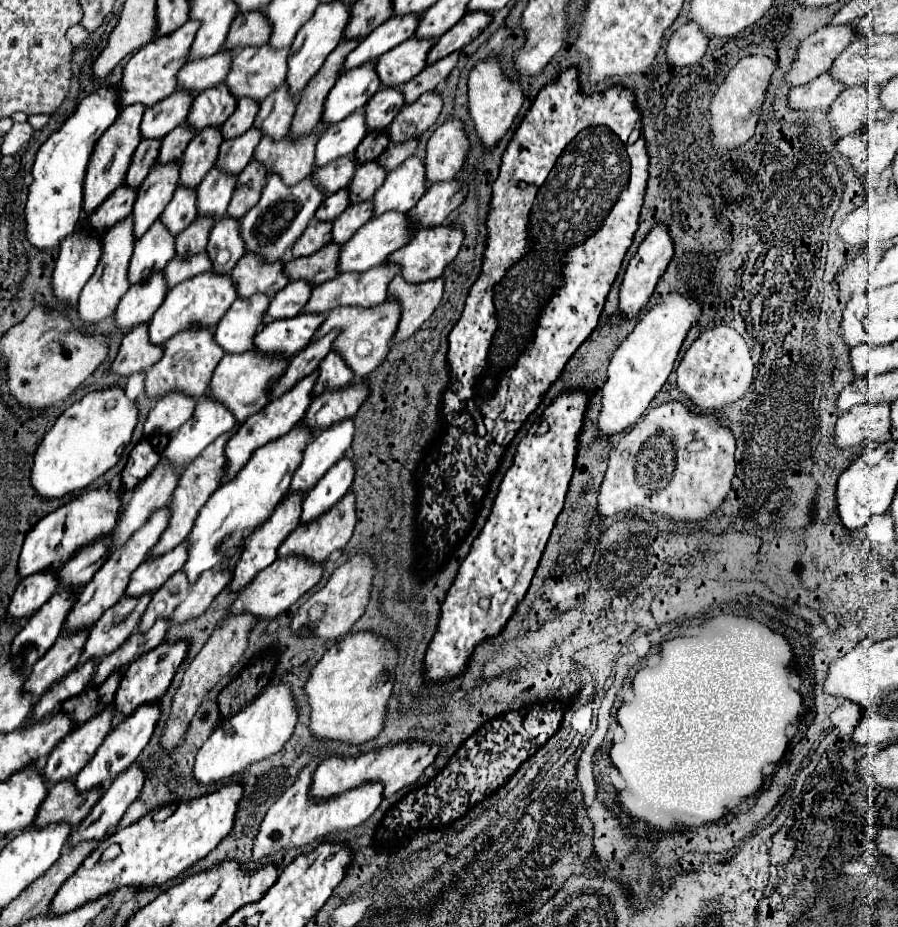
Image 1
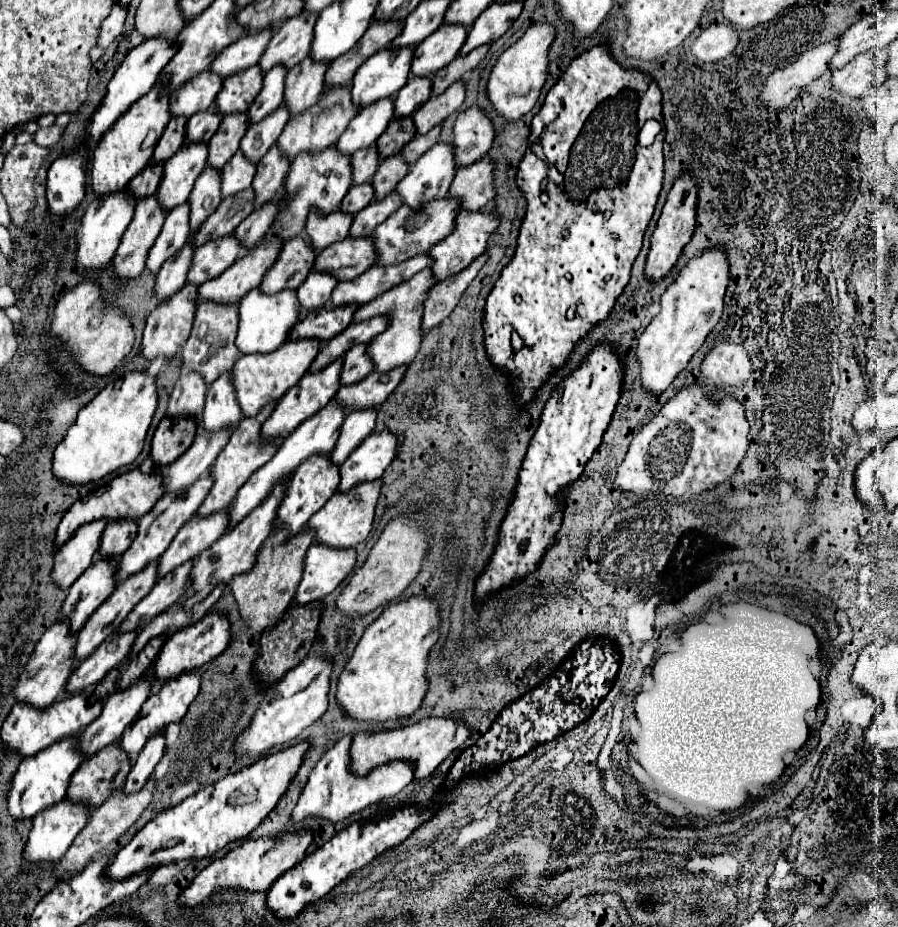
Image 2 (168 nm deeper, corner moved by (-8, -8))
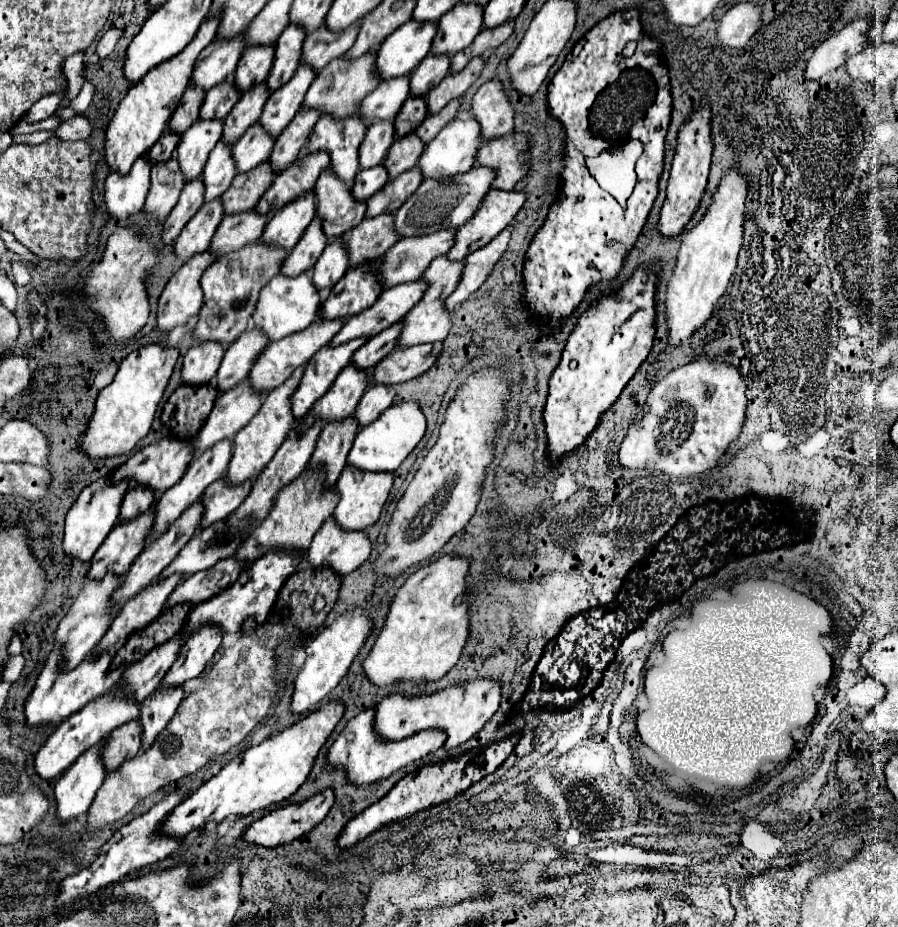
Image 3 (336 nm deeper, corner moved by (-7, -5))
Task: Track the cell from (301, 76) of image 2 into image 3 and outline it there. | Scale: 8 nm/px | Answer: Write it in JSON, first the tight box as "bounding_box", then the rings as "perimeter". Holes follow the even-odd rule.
{"bounding_box":[302,22,360,72],"perimeter":[[[360,22],[352,24],[350,28],[342,32],[332,32],[328,26],[320,26],[316,32],[310,32],[304,40],[304,50],[302,50],[302,62],[310,64],[316,72],[322,70],[332,58],[344,56],[352,44],[356,42],[360,30]]]}

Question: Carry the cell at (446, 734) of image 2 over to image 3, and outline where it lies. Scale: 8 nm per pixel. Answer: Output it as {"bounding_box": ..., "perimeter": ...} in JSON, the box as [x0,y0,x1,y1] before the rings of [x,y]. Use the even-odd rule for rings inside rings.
{"bounding_box":[376,678,502,748],"perimeter":[[[476,678],[466,680],[462,684],[452,684],[444,690],[422,694],[422,696],[404,696],[390,694],[382,698],[376,706],[376,732],[386,740],[402,740],[420,730],[440,728],[448,734],[446,748],[456,748],[468,738],[476,736],[482,726],[492,718],[502,700],[502,682],[492,678]]]}

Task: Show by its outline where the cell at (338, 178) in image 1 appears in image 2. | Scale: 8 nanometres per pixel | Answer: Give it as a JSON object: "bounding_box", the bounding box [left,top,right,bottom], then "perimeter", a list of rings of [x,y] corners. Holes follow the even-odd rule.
{"bounding_box":[351,145,379,185],"perimeter":[[[375,145],[369,151],[357,151],[357,155],[353,155],[353,159],[351,159],[353,185],[367,183],[375,175],[377,167],[379,167],[379,159],[377,159]]]}

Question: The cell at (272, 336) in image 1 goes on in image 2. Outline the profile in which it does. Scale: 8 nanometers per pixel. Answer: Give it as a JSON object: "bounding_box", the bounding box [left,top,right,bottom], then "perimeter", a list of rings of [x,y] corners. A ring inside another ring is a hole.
{"bounding_box":[287,307,357,343],"perimeter":[[[323,307],[323,309],[311,311],[303,321],[295,323],[295,327],[289,331],[287,341],[317,339],[325,343],[329,337],[335,337],[351,323],[355,309],[357,307],[339,307],[337,311],[333,311],[333,309]]]}

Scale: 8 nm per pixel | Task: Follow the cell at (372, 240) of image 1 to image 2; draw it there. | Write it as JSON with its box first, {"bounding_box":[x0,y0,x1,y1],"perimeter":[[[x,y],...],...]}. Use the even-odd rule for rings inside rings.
{"bounding_box":[373,199,457,265],"perimeter":[[[437,199],[437,203],[429,203],[425,211],[409,211],[409,207],[399,207],[387,221],[383,221],[373,231],[373,245],[377,249],[375,263],[377,265],[391,265],[407,261],[419,253],[429,251],[429,247],[437,245],[449,231],[453,231],[453,219],[457,217],[457,203],[455,199]]]}

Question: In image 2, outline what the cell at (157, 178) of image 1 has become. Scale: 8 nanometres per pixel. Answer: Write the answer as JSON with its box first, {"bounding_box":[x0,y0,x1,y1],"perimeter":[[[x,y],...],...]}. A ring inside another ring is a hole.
{"bounding_box":[155,143,205,211],"perimeter":[[[193,143],[193,147],[183,145],[163,165],[163,177],[155,193],[161,209],[171,211],[185,203],[197,175],[205,169],[205,155],[205,143]]]}

